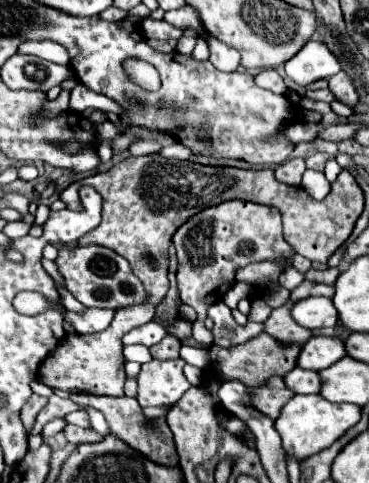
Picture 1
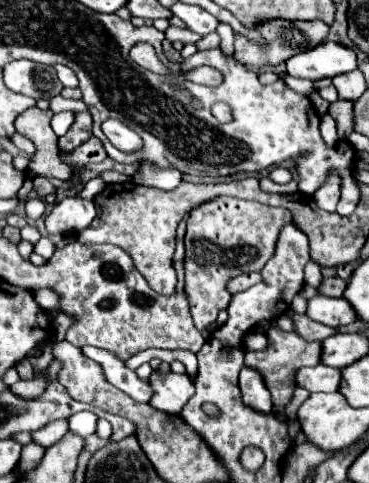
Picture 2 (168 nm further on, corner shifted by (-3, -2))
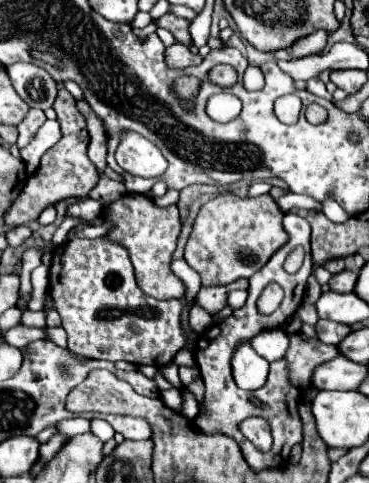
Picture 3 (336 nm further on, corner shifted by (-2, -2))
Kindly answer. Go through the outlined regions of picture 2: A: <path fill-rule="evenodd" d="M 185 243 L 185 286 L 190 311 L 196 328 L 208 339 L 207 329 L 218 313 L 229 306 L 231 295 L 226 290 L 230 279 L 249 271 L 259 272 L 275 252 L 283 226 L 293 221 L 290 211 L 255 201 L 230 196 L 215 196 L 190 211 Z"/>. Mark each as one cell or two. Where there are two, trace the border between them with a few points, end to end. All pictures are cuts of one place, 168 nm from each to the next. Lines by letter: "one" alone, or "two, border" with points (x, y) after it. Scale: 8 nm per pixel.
A: one

